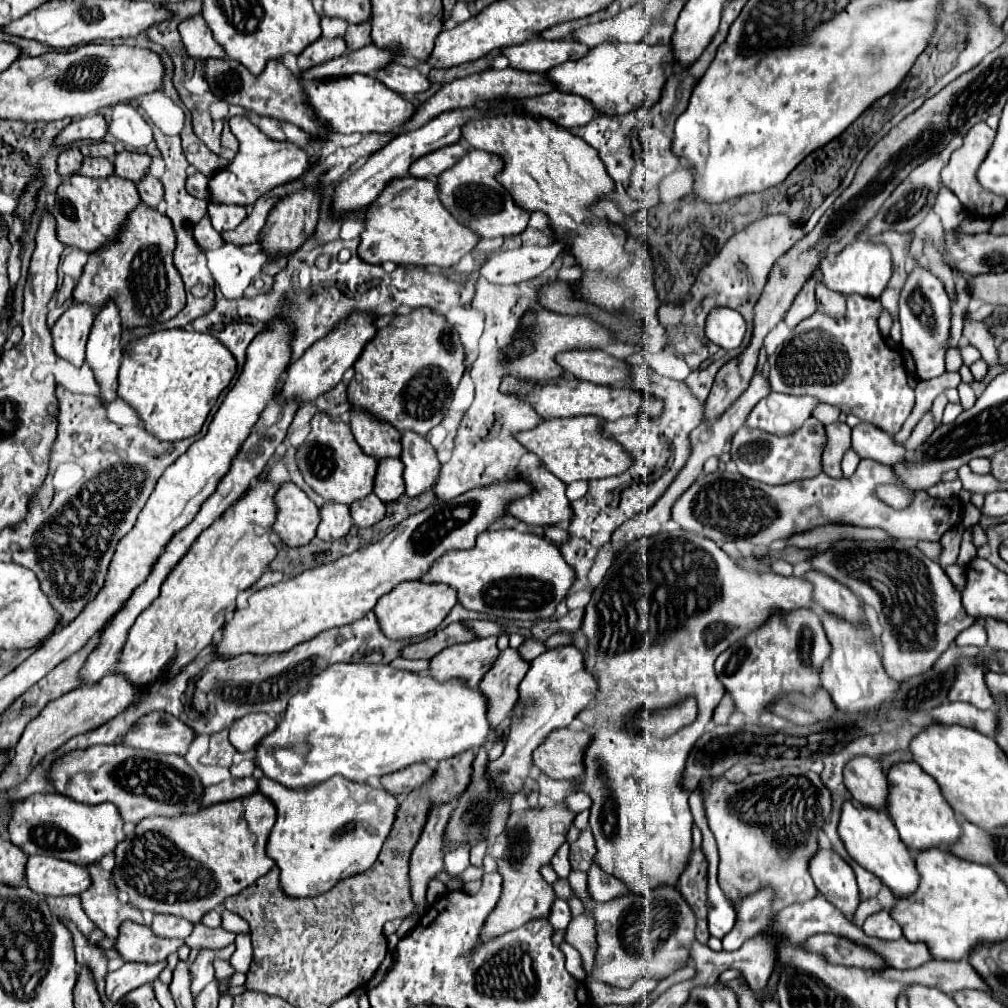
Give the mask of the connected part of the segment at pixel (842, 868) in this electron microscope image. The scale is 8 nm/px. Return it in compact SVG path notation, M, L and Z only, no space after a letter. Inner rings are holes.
M817 849L809 859L809 875L817 891L845 915L855 913L859 889L853 869L831 849Z

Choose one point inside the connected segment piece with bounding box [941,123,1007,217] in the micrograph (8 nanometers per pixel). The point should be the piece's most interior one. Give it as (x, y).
(960, 175)

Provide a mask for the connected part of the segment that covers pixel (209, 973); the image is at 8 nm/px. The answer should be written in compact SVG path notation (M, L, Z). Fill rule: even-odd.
M229 945L227 949L219 949L219 951L211 951L211 949L201 949L201 953L197 955L197 959L189 965L191 971L191 995L197 997L197 993L215 979L215 969L213 969L213 961L217 957L225 957L229 959L231 953L235 951L235 945Z

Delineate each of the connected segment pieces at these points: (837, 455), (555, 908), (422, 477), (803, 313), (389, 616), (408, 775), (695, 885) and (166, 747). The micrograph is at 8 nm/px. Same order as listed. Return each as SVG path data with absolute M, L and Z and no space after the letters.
M837 421L825 427L827 447L823 455L823 467L829 477L841 477L841 459L851 446L851 427L845 422Z
M555 899L551 905L551 913L549 913L549 921L553 923L555 931L557 929L565 929L571 921L571 912L565 911L565 901L563 899Z
M403 433L401 437L403 443L403 455L401 461L405 465L405 485L407 497L419 497L421 493L433 489L439 481L439 471L441 471L441 463L437 459L435 449L431 447L431 443L421 437L421 435L413 435Z
M813 277L813 279L809 279L809 283L805 283L805 287L799 291L797 299L793 301L791 309L787 311L787 315L785 315L787 327L795 327L803 319L811 317L817 311L815 307L817 307L817 303L815 303L815 277Z
M407 581L397 585L395 591L387 593L383 599L379 599L373 613L377 617L381 633L387 639L399 641L399 639L421 637L421 635L427 635L429 631L435 631L455 603L457 603L457 593L451 587L445 587L439 583L427 585L421 581Z
M415 763L413 767L407 767L405 771L397 771L397 773L393 773L393 775L385 775L385 777L381 777L381 785L383 785L383 789L385 791L389 791L391 795L395 795L395 797L405 797L405 795L409 795L411 791L415 791L415 789L419 789L423 783L427 783L427 781L431 781L433 779L433 775L435 775L435 767L431 765L419 765L419 763Z
M701 847L693 851L689 867L681 875L679 889L697 919L695 939L705 945L709 939L709 931L707 931L709 903L707 903L707 859L705 859L705 853L701 851Z
M149 713L135 721L123 735L123 745L155 753L185 755L193 737L193 731L189 731L177 717L169 713Z

